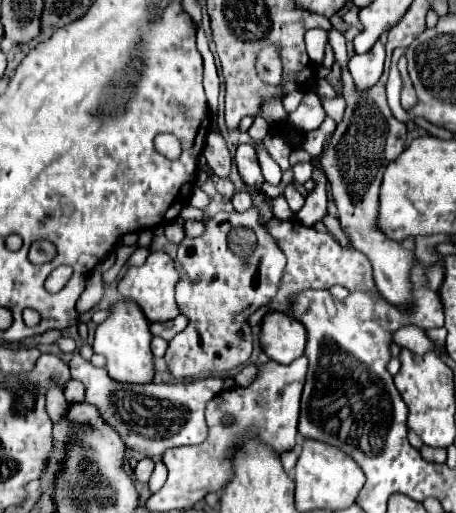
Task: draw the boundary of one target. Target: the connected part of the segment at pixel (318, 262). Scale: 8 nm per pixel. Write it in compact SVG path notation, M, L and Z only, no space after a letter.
M273 217L267 223L263 223L263 227L267 229L267 233L271 233L271 237L279 245L279 249L285 253L287 265L285 265L285 271L283 271L283 281L279 283L279 293L267 305L257 309L249 317L249 325L259 325L267 311L287 313L289 311L289 305L287 305L289 295L299 293L303 289L329 289L331 285L341 283L349 291L377 293L377 287L375 287L375 281L373 281L373 275L371 275L369 259L355 249L343 249L339 245L339 241L333 239L329 233L321 233L313 227L299 225L299 221L295 221L295 217L291 217L287 221Z

